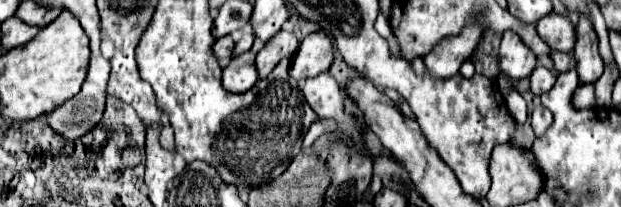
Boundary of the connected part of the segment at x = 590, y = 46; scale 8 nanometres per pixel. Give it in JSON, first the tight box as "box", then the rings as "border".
{"box":[575,17,603,83],"border":[[[579,17],[577,23],[577,43],[575,43],[575,57],[577,57],[577,73],[581,83],[595,83],[603,73],[603,59],[599,55],[599,41],[593,25],[587,17]]]}

